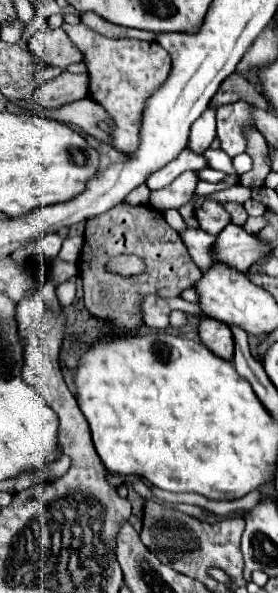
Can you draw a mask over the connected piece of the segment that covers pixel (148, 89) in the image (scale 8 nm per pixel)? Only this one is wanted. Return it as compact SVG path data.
M62 23L62 29L68 33L72 43L84 51L83 62L88 67L90 87L88 95L100 103L114 119L114 147L124 153L134 153L140 143L140 123L144 115L144 107L150 95L162 87L172 71L172 59L166 49L162 49L156 41L140 41L140 39L108 39L86 25L68 25Z

